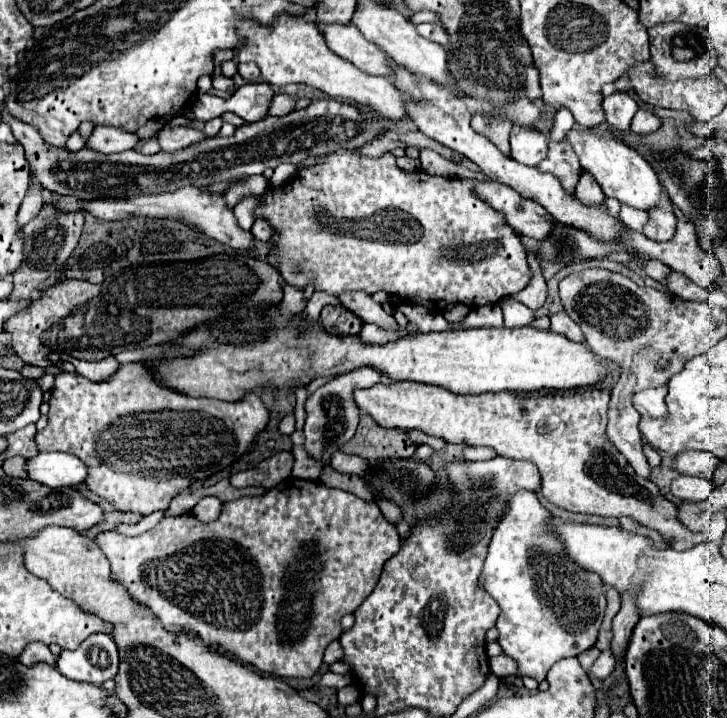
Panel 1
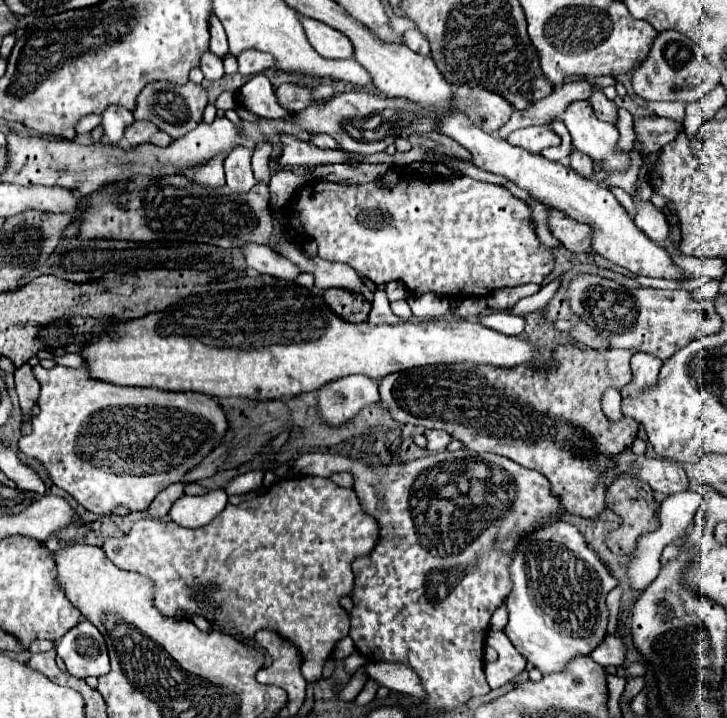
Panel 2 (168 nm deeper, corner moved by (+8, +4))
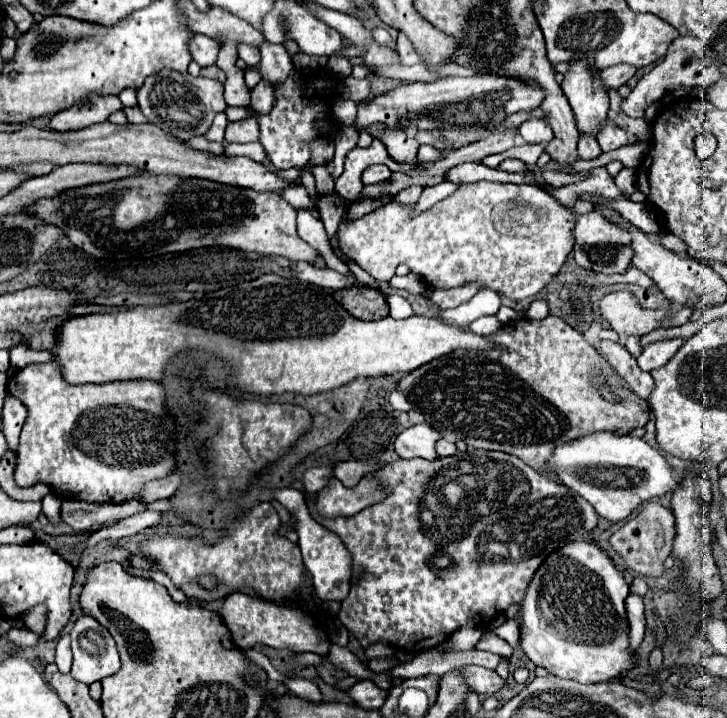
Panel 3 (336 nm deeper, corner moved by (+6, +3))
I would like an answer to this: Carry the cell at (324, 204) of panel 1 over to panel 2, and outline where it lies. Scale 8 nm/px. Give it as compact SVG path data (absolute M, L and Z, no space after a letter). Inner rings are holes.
M458 176L458 178L436 178L434 182L426 182L422 178L402 178L398 180L398 184L394 186L386 186L382 180L374 180L368 184L356 184L356 186L348 186L348 184L338 184L338 182L326 182L326 180L314 180L308 186L304 186L300 190L300 194L292 200L290 204L290 212L296 220L300 220L302 232L308 238L314 238L318 244L318 256L322 260L328 262L342 262L348 264L350 268L354 268L360 276L372 280L376 286L388 284L392 280L400 280L404 282L404 286L420 296L420 294L438 294L438 296L462 296L462 298L482 298L486 294L490 294L492 290L498 288L506 288L506 286L520 286L520 284L542 284L542 280L552 272L554 268L554 256L550 252L550 248L546 248L544 244L538 242L536 234L534 234L534 224L532 224L532 216L530 216L530 208L526 206L526 202L514 198L504 186L496 186L496 184L488 184L488 182L480 182L474 180L470 176Z

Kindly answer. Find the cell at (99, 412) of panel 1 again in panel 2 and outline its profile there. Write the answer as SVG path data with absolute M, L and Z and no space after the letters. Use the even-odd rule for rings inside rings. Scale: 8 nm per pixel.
M34 366L40 382L40 414L32 418L32 432L18 440L20 452L46 466L52 482L66 490L86 510L106 516L114 508L124 506L130 512L146 512L152 500L170 484L180 482L196 468L214 448L218 448L228 432L226 412L214 398L194 392L164 392L154 388L116 386L90 378L86 368L54 366L46 370Z

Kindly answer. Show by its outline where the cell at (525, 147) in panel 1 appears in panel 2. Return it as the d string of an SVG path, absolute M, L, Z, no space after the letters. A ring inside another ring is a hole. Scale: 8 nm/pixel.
M528 126L508 134L506 142L510 142L512 146L520 146L532 154L540 154L544 148L558 146L560 138L548 126Z

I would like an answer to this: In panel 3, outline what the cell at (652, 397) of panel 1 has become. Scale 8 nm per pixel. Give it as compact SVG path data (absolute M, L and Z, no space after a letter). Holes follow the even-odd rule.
M676 337L676 339L662 339L662 341L656 341L656 343L648 343L648 345L644 347L642 355L638 357L640 369L652 371L652 369L662 367L662 365L680 349L682 343L684 343L682 337Z

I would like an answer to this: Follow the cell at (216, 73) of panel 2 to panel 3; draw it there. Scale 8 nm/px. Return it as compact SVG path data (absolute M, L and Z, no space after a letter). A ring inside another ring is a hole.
M194 33L194 37L190 37L188 41L188 49L194 57L194 61L200 65L200 67L210 67L216 63L216 55L218 55L218 45L212 37L206 37L206 35L200 35L200 33Z

